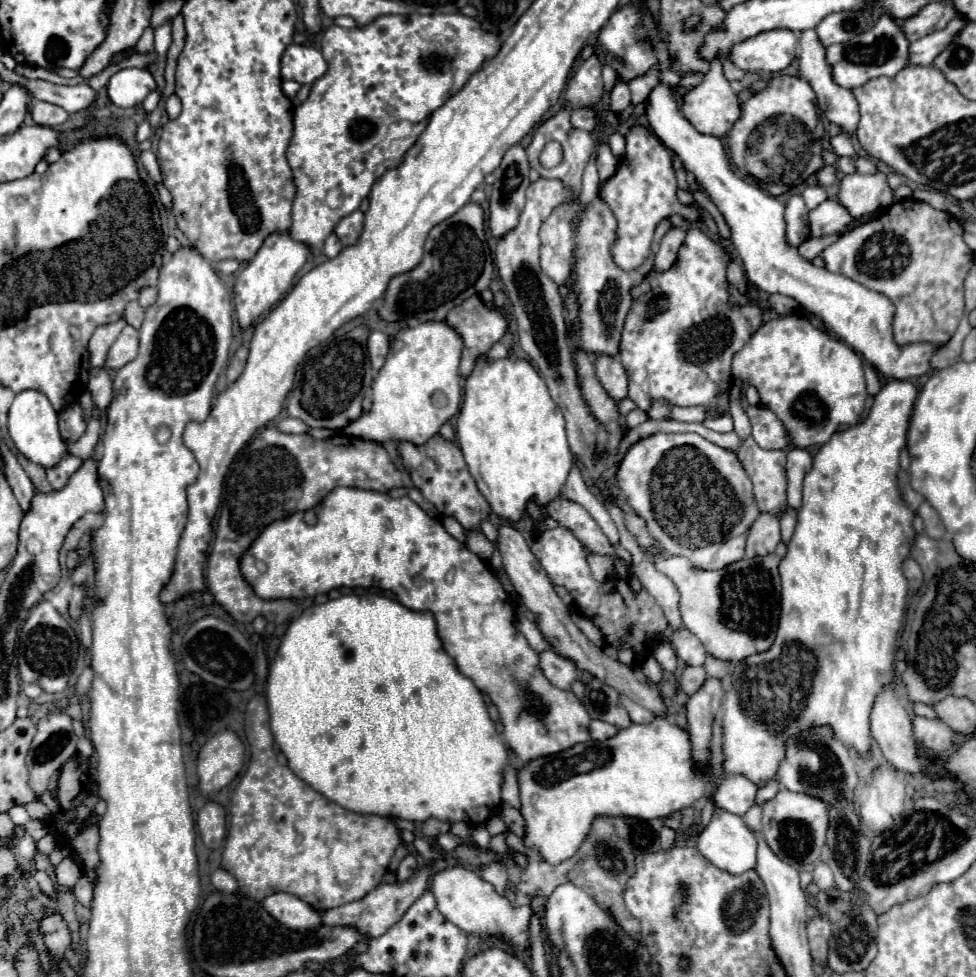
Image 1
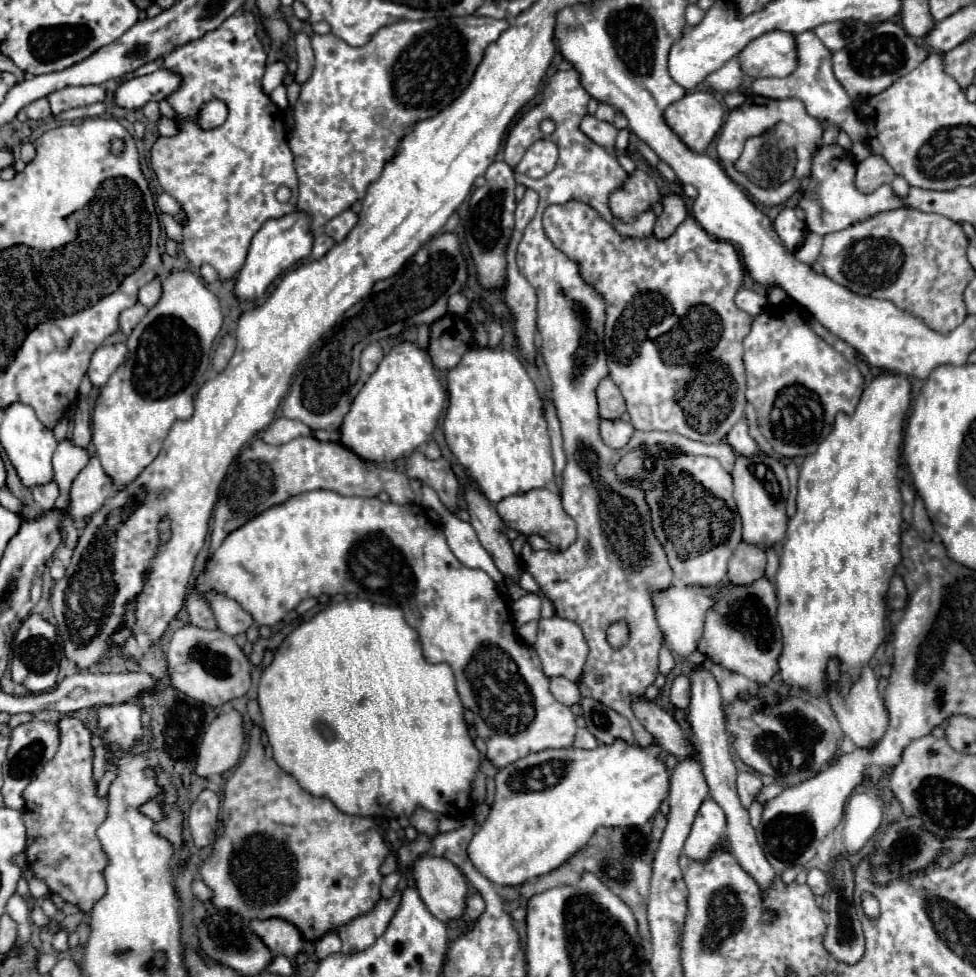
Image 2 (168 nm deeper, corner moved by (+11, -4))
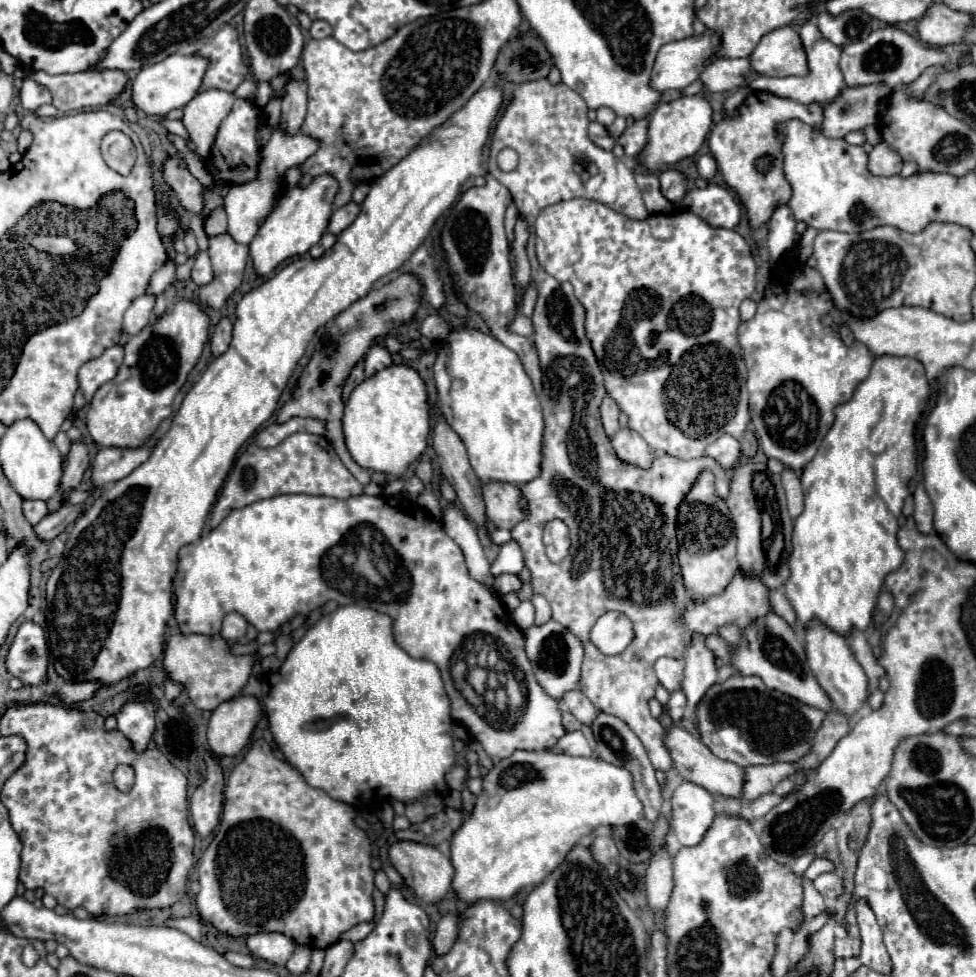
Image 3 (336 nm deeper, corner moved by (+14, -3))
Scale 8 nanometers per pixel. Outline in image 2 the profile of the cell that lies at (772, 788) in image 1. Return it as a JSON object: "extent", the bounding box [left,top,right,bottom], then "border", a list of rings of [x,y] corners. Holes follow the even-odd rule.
{"extent":[757,784,783,802],"border":[[[769,784],[769,786],[765,786],[761,792],[759,792],[759,796],[757,796],[757,800],[759,802],[767,802],[767,800],[771,800],[771,798],[775,798],[775,796],[779,796],[783,792],[783,788],[779,786],[779,784]]]}

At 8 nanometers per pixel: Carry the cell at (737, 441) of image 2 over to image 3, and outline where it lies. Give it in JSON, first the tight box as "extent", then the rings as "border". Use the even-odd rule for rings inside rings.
{"extent":[706,435,740,469],"border":[[[722,435],[718,441],[714,441],[708,449],[706,455],[714,457],[724,469],[732,467],[740,459],[740,443],[732,435]]]}

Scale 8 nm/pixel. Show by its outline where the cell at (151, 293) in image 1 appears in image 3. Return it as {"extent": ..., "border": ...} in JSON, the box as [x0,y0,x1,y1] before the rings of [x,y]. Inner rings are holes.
{"extent":[146,261,176,295],"border":[[[168,261],[162,269],[158,269],[158,271],[150,277],[150,283],[148,283],[146,293],[148,293],[148,295],[160,295],[170,283],[174,283],[174,279],[176,279],[174,271],[176,271],[176,265],[174,265],[172,261]]]}

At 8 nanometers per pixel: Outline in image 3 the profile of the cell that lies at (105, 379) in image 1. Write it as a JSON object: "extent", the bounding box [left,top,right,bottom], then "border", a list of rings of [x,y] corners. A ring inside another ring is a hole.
{"extent":[62,441,90,495],"border":[[[78,441],[78,443],[72,443],[70,447],[70,453],[66,457],[66,463],[64,463],[64,475],[62,475],[62,487],[64,487],[64,495],[68,491],[72,491],[82,479],[84,479],[84,473],[88,469],[88,463],[90,463],[90,455],[88,455],[88,445]]]}

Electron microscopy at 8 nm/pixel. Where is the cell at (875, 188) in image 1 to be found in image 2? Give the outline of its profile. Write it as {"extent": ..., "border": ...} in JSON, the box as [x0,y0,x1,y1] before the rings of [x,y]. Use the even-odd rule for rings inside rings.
{"extent":[855,154,895,192],"border":[[[871,154],[869,158],[865,158],[863,162],[857,164],[855,184],[861,192],[873,192],[881,184],[893,182],[893,178],[895,178],[895,172],[893,172],[893,168],[889,168],[889,164],[883,156]]]}

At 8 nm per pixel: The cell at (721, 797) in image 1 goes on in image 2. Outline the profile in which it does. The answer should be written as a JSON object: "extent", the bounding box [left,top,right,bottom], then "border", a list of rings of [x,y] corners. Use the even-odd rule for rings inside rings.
{"extent":[737,772,763,808],"border":[[[739,772],[737,776],[737,790],[739,790],[739,798],[741,798],[741,804],[745,808],[749,808],[753,804],[753,800],[757,798],[757,794],[761,792],[763,788],[763,782],[759,778],[759,774],[753,774],[753,772]]]}

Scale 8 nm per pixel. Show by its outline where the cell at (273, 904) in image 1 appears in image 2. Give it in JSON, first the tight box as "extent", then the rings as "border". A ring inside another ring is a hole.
{"extent":[249,920,303,958],"border":[[[253,920],[249,922],[249,928],[263,940],[263,944],[273,952],[273,954],[283,954],[287,958],[295,958],[299,950],[303,948],[303,938],[301,932],[285,922],[285,920]]]}

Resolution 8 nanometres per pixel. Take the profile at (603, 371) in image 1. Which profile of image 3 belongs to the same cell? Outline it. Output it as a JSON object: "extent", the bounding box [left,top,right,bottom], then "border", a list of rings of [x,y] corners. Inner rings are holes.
{"extent":[600,395,620,435],"border":[[[608,395],[604,397],[602,401],[602,407],[600,407],[600,413],[602,413],[602,425],[606,429],[606,435],[614,435],[614,431],[620,429],[620,423],[618,423],[618,415],[620,415],[620,407],[616,405],[614,399],[610,399]]]}

